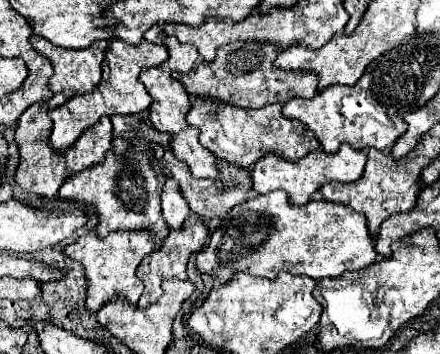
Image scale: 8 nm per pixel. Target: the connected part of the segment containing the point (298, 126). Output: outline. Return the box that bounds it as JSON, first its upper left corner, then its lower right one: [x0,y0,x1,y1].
[187,98,319,170]

